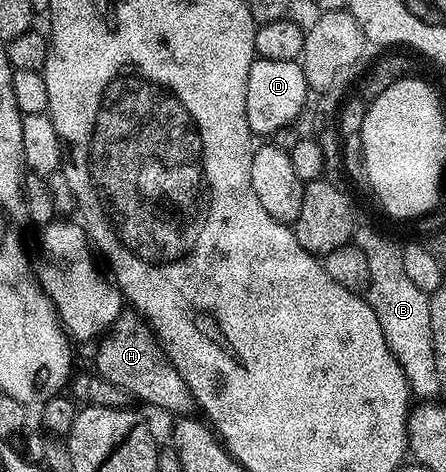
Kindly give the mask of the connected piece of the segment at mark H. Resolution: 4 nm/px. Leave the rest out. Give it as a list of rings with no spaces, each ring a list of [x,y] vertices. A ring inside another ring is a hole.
[[[122,312],[114,324],[99,339],[96,350],[96,370],[99,377],[118,384],[133,399],[141,398],[145,407],[157,406],[173,416],[188,416],[193,413],[192,393],[182,380],[178,368],[165,354],[156,340],[156,335],[147,322],[135,312]]]

